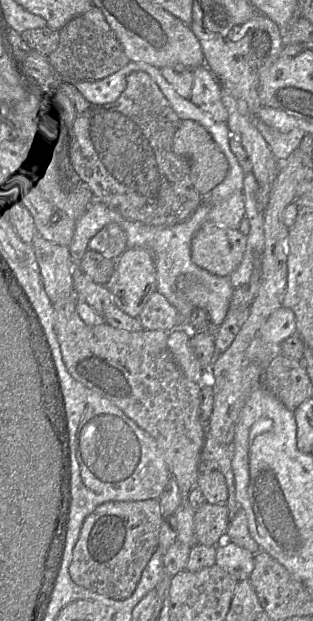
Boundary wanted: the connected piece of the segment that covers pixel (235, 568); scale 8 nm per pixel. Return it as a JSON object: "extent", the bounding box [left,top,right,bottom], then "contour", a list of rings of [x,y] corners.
{"extent":[215,540,254,581],"contour":[[[228,540],[216,545],[215,564],[238,581],[248,579],[254,567],[254,553]]]}

